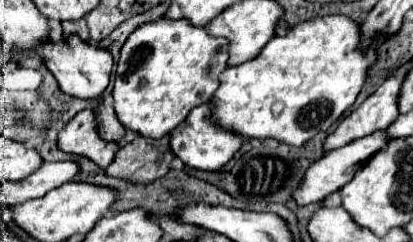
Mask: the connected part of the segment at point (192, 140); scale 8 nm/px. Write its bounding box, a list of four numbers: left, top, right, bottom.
[170,102,242,170]

